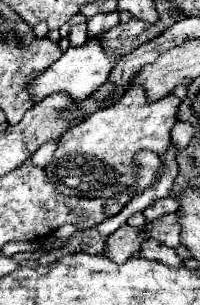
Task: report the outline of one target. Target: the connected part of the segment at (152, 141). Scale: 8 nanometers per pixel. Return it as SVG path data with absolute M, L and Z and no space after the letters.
M136 84L130 86L124 92L124 98L116 106L110 106L108 110L98 110L92 118L66 130L66 134L58 142L54 158L46 166L48 178L54 178L56 166L60 166L64 158L76 158L76 154L80 154L80 158L100 158L100 162L104 162L108 170L116 170L116 174L120 174L120 182L116 182L116 190L120 190L120 186L130 188L132 182L136 184L136 172L134 172L136 152L150 150L162 156L168 150L170 130L178 122L176 118L178 104L180 100L174 94L168 94L156 102L148 102L144 86L136 86Z

